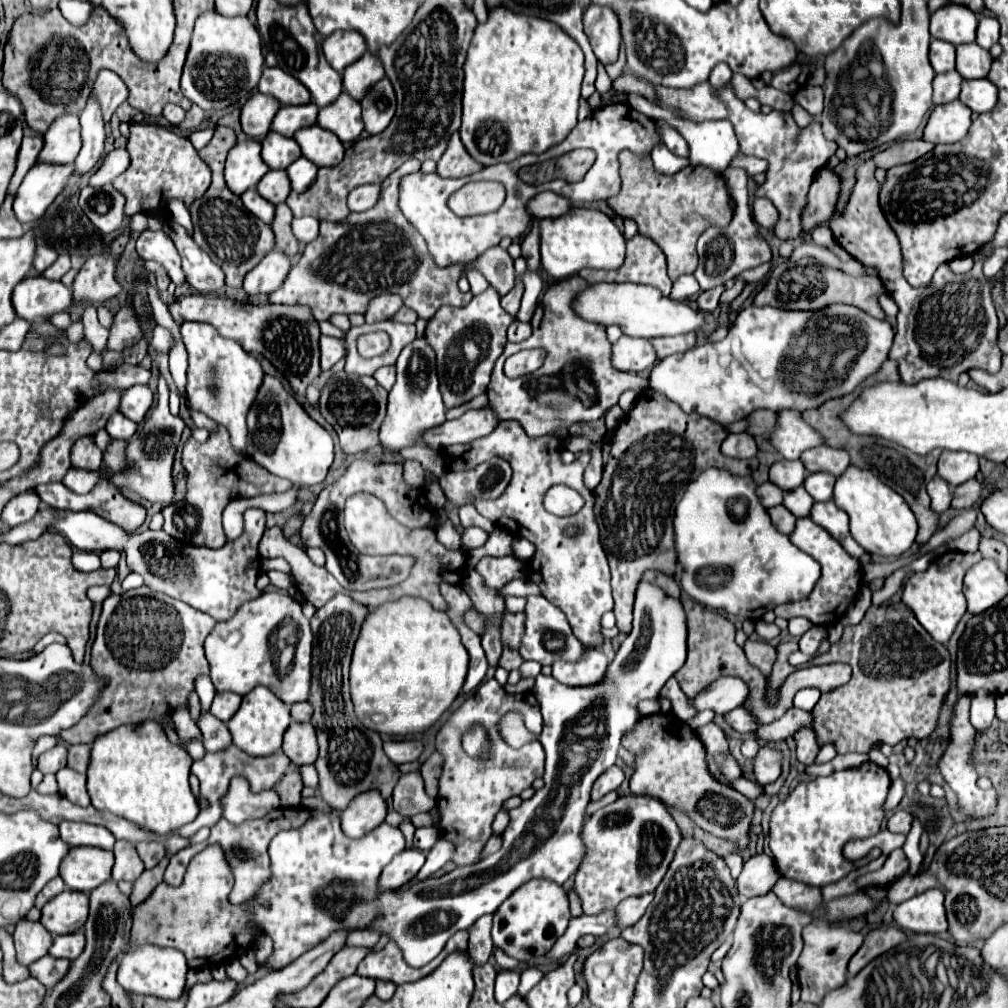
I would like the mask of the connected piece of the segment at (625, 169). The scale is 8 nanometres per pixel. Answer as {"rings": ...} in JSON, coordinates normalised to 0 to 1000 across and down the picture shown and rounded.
{"rings":[[[623,149],[613,153],[613,161],[617,187],[613,194],[603,198],[603,204],[617,216],[629,216],[633,230],[645,234],[659,248],[665,278],[671,278],[677,272],[687,272],[692,264],[690,238],[696,228],[702,224],[720,224],[726,216],[718,177],[698,165],[683,165],[669,175],[661,175],[649,169],[643,155],[631,155]]]}

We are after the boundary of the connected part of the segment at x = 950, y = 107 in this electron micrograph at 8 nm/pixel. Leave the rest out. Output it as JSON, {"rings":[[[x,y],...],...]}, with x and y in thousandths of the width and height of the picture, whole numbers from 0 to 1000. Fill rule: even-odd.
{"rings":[[[952,99],[927,105],[917,127],[915,139],[925,143],[952,141],[962,127],[962,113],[964,113],[962,107],[956,105]]]}

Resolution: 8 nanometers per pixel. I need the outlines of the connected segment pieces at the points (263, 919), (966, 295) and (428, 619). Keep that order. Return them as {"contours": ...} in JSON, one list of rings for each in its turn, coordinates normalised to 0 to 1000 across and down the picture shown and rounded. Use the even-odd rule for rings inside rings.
{"contours":[[[[635,575],[629,597],[629,623],[625,631],[617,637],[615,645],[611,647],[611,653],[603,661],[603,669],[597,679],[567,683],[556,679],[548,671],[536,669],[532,673],[528,687],[532,690],[534,681],[534,696],[538,700],[540,710],[540,724],[534,730],[534,734],[542,746],[542,764],[540,764],[542,778],[526,794],[520,794],[514,802],[506,804],[506,817],[498,827],[500,837],[496,845],[480,851],[476,857],[450,861],[448,865],[437,871],[427,869],[419,875],[409,877],[407,881],[375,883],[375,871],[381,859],[402,841],[402,831],[397,821],[379,815],[365,829],[349,833],[337,823],[335,804],[329,802],[327,806],[317,806],[306,802],[308,808],[312,808],[308,815],[302,815],[294,823],[278,825],[270,831],[266,843],[268,871],[256,881],[256,885],[252,885],[250,891],[244,893],[244,905],[272,935],[272,942],[268,950],[262,954],[262,958],[266,962],[282,960],[286,954],[294,952],[304,942],[323,933],[325,927],[329,927],[331,923],[347,919],[347,925],[367,921],[377,929],[385,929],[387,933],[395,935],[395,940],[399,942],[405,958],[419,960],[438,944],[442,933],[450,925],[464,923],[476,909],[492,905],[494,899],[520,875],[528,871],[544,871],[554,877],[560,877],[567,867],[571,867],[579,851],[579,837],[575,825],[589,774],[611,756],[619,726],[627,724],[633,716],[633,702],[631,702],[633,696],[639,692],[653,692],[655,683],[661,679],[665,671],[673,667],[679,655],[681,655],[681,609],[677,605],[675,595],[663,591],[655,581]]],[[[859,159],[851,165],[849,185],[837,212],[821,220],[829,240],[845,252],[857,264],[865,264],[873,270],[881,292],[893,304],[891,325],[883,355],[891,357],[893,373],[899,381],[913,379],[915,375],[938,375],[950,377],[954,369],[964,365],[978,367],[982,371],[992,367],[992,345],[990,345],[990,315],[982,296],[982,282],[974,272],[974,264],[968,264],[968,274],[952,272],[948,274],[940,262],[935,262],[925,280],[917,286],[905,286],[893,270],[891,236],[871,202],[873,183],[867,177],[867,161]],[[942,282],[952,284],[942,284]]],[[[399,591],[397,595],[383,597],[375,603],[369,603],[359,619],[357,631],[351,641],[349,661],[347,661],[347,687],[355,714],[377,728],[409,728],[425,724],[452,694],[456,683],[460,679],[464,665],[464,649],[454,633],[454,625],[442,607],[427,603],[427,597],[411,591]],[[377,708],[379,716],[371,716],[369,712]]]]}

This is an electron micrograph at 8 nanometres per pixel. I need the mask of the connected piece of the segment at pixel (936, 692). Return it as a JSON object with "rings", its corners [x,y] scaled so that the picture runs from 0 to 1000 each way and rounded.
{"rings":[[[899,599],[883,601],[863,601],[859,611],[849,621],[839,621],[833,637],[825,639],[823,647],[808,653],[802,661],[821,659],[821,657],[839,657],[845,661],[845,675],[824,687],[815,688],[806,707],[812,740],[825,738],[831,748],[853,746],[861,748],[871,738],[891,738],[897,732],[921,732],[929,722],[931,706],[937,690],[942,685],[942,649],[940,645],[927,637],[927,633],[913,621],[905,605]]]}

